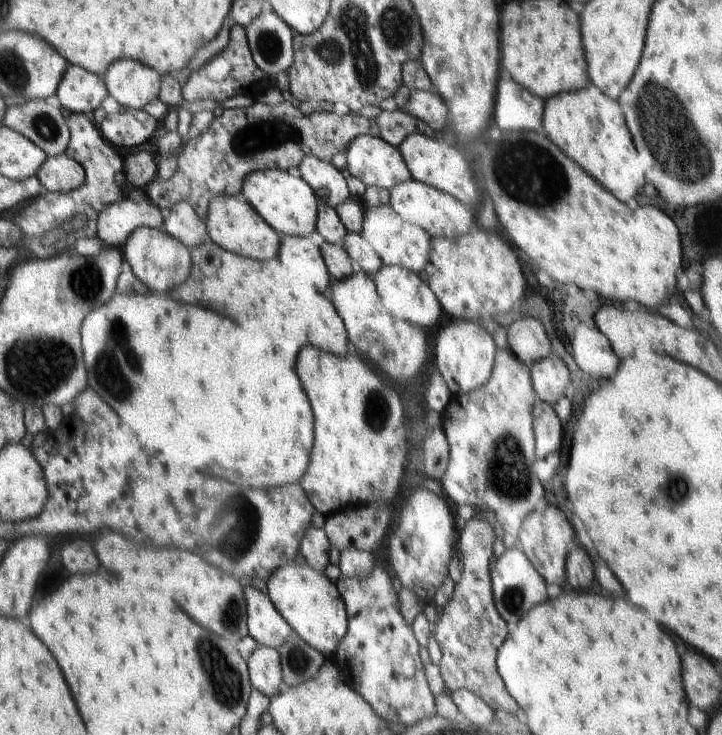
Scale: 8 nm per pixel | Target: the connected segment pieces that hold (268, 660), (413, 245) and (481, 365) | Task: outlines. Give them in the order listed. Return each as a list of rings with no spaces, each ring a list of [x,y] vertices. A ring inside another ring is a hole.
[[[257,645],[246,664],[253,690],[273,699],[283,689],[281,660],[277,649]]]
[[[390,203],[368,208],[365,212],[361,235],[386,266],[401,266],[418,275],[428,264],[432,237],[422,228],[402,220]]]
[[[454,322],[450,326],[444,326],[440,334],[436,336],[434,360],[450,392],[454,395],[466,394],[472,390],[478,390],[488,382],[492,374],[496,351],[496,343],[492,340],[492,335],[482,328],[482,324],[478,326],[474,322]]]

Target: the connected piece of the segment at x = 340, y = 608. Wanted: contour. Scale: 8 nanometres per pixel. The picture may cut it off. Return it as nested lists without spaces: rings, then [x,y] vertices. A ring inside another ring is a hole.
[[[294,561],[272,572],[267,588],[272,604],[292,630],[325,657],[332,655],[347,631],[347,612],[336,585],[308,564]]]

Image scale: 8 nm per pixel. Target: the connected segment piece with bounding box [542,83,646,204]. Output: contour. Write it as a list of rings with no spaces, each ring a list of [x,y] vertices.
[[[590,83],[586,88],[574,92],[562,92],[545,99],[544,114],[542,116],[543,133],[561,151],[582,167],[594,180],[598,181],[608,192],[611,192],[624,204],[634,198],[644,186],[644,172],[638,164],[638,151],[634,146],[630,130],[623,123],[622,115],[618,112],[618,101],[602,94],[594,84]]]

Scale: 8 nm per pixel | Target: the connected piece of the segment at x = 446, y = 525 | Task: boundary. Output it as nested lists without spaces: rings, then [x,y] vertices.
[[[418,488],[400,511],[400,522],[388,542],[390,564],[402,586],[412,589],[425,607],[433,604],[435,592],[449,575],[450,558],[457,554],[458,530],[446,499]]]

